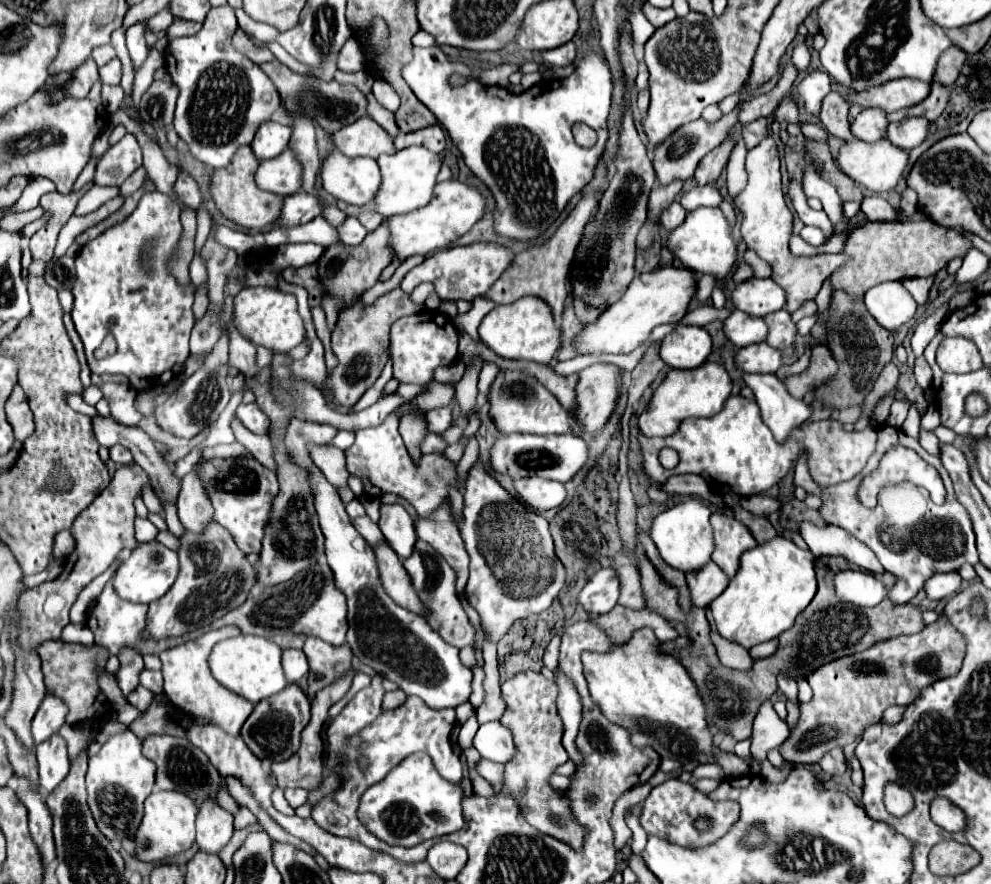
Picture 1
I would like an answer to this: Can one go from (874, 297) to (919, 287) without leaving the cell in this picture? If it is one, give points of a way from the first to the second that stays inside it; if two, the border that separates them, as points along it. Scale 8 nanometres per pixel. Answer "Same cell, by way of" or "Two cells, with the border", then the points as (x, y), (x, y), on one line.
Two cells, with the border (901, 281), (901, 284), (903, 284), (903, 286), (905, 286), (905, 288), (910, 292), (910, 295), (913, 296), (915, 302), (917, 302), (918, 305)

